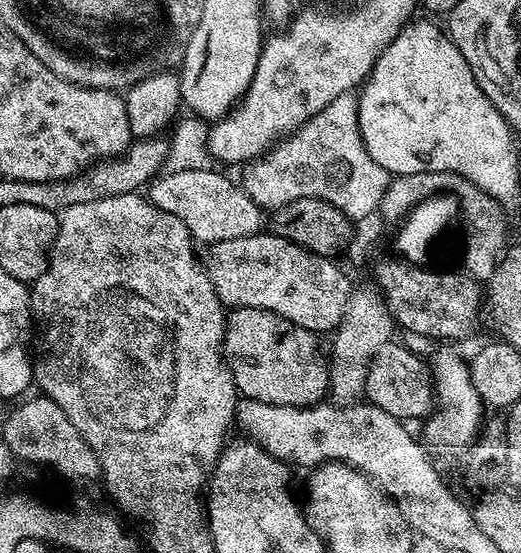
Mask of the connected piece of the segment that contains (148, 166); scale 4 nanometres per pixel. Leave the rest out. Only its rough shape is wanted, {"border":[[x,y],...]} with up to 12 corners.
{"border":[[131,141],[51,182],[28,182],[26,204],[61,212],[149,187],[169,141]]}

